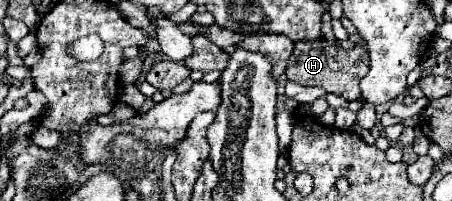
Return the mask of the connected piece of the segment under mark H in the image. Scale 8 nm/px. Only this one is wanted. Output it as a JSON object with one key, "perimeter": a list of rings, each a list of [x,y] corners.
{"perimeter":[[[318,38],[312,42],[306,42],[306,40],[296,42],[286,68],[286,76],[290,82],[302,84],[302,86],[320,86],[326,92],[342,96],[346,100],[358,100],[362,96],[360,80],[368,74],[368,70],[370,70],[370,56],[366,48],[358,46],[352,50],[344,50],[344,48],[336,48],[326,38]]]}

